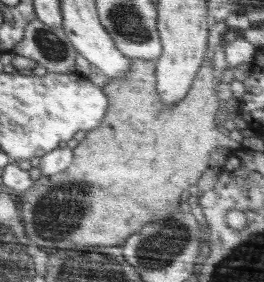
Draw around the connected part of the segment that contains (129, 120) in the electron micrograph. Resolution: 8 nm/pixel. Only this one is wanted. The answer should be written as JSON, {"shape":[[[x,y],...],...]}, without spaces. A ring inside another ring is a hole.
{"shape":[[[132,59],[131,72],[127,73],[127,76],[121,78],[110,78],[110,81],[101,87],[106,91],[107,97],[112,99],[110,101],[110,107],[107,109],[107,113],[104,116],[103,124],[99,128],[94,130],[88,130],[86,137],[80,141],[74,151],[74,159],[70,163],[68,169],[56,173],[56,175],[43,175],[36,180],[33,186],[28,189],[27,192],[19,195],[21,216],[27,229],[27,241],[32,249],[42,248],[50,256],[58,251],[68,249],[68,245],[80,246],[92,246],[98,247],[98,245],[122,245],[130,235],[138,233],[144,225],[148,225],[152,222],[162,221],[163,219],[170,218],[174,215],[174,212],[179,212],[179,206],[181,205],[180,197],[184,193],[186,187],[190,185],[197,185],[198,180],[202,177],[202,174],[208,169],[208,159],[210,159],[210,151],[214,154],[214,151],[220,149],[220,147],[231,148],[232,142],[229,141],[227,134],[224,134],[218,129],[216,123],[214,123],[214,117],[216,117],[216,111],[218,111],[218,99],[216,99],[216,75],[214,75],[214,67],[210,61],[204,61],[204,69],[200,69],[200,77],[196,77],[196,85],[192,85],[192,91],[188,92],[187,96],[184,96],[183,100],[180,100],[180,105],[174,105],[172,109],[170,107],[164,107],[160,97],[158,97],[158,91],[156,91],[156,79],[154,79],[154,63],[148,63],[143,59]]]}

